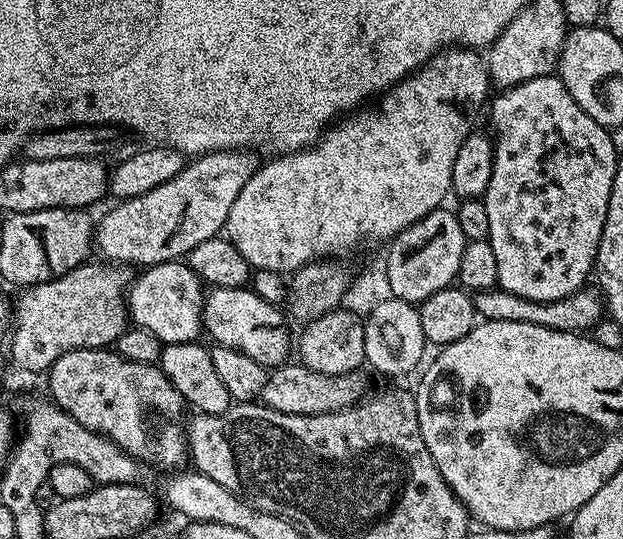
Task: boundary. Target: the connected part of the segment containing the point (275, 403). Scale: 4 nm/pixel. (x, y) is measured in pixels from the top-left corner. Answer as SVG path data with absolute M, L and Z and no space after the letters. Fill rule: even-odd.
M287 362L271 371L266 377L266 385L260 397L267 408L284 414L324 414L341 408L350 408L363 399L361 371L348 374L316 374L301 362ZM294 363L294 364L293 364Z

